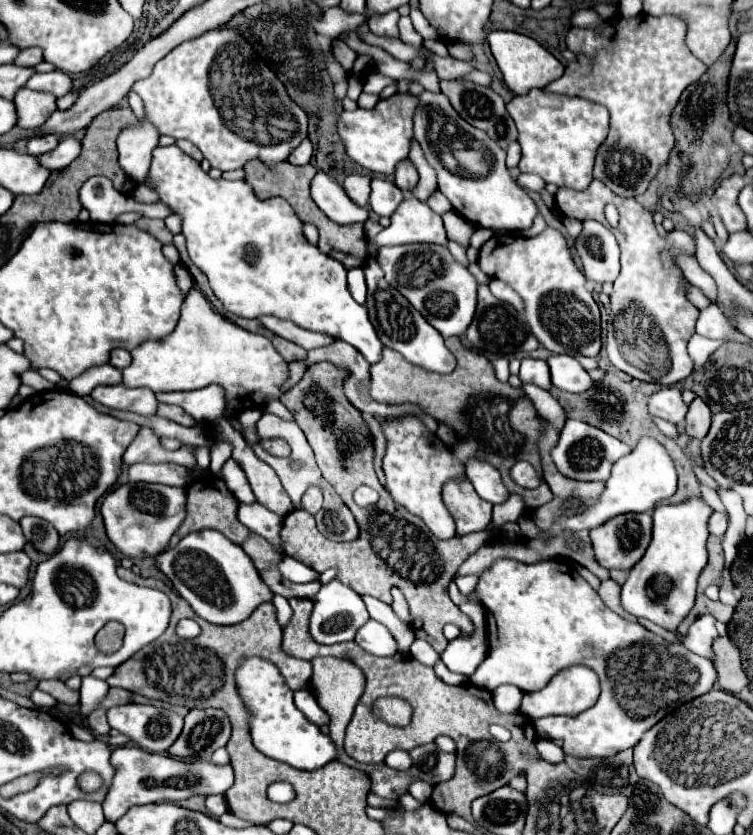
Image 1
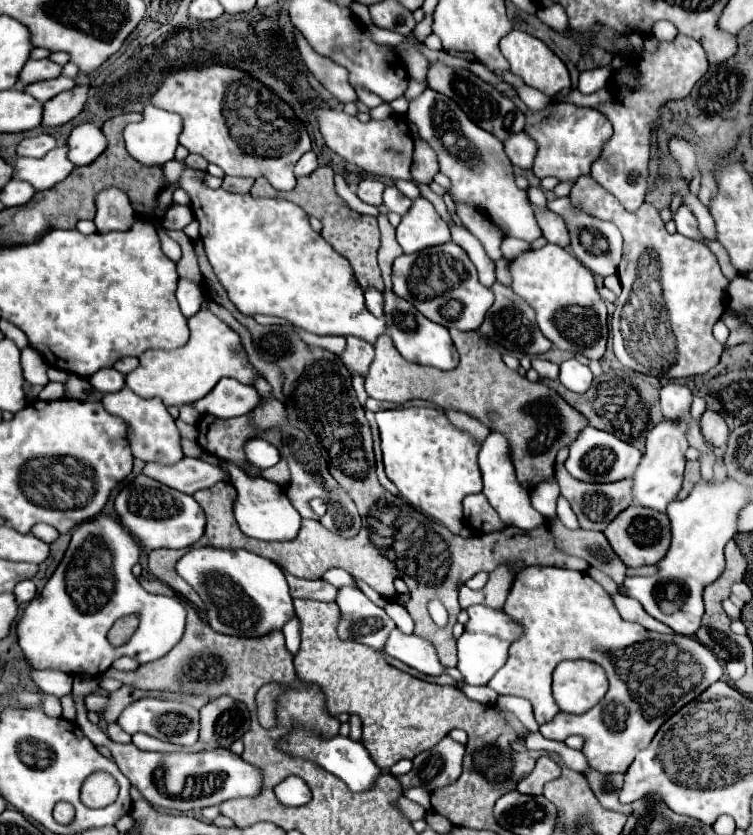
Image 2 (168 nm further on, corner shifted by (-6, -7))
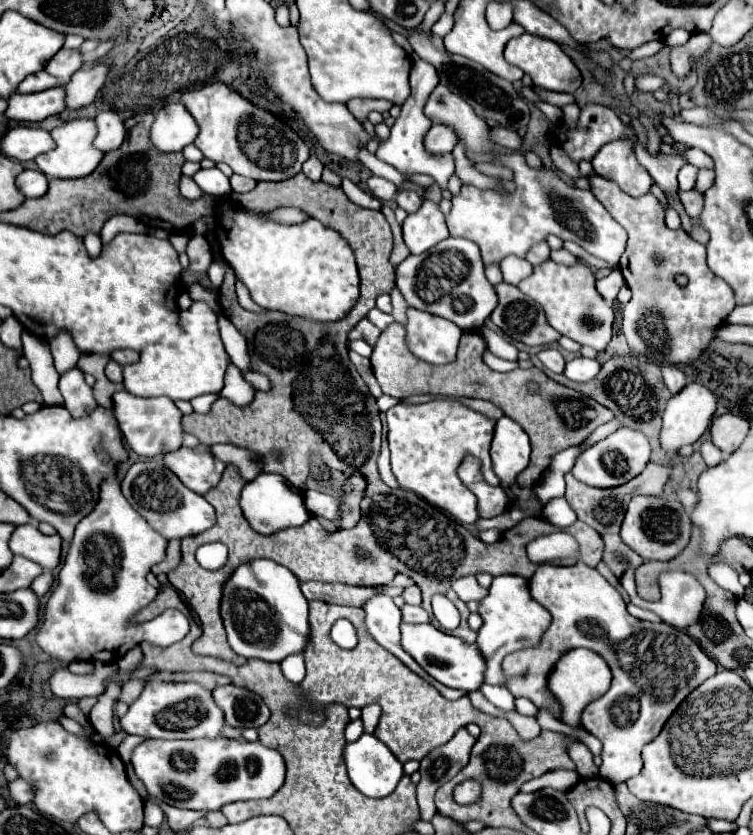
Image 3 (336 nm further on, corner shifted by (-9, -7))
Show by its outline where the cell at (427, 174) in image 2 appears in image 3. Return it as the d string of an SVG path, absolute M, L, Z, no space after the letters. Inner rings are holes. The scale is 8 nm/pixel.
M435 123L425 137L425 147L431 153L449 153L455 145L457 145L455 129L443 123Z

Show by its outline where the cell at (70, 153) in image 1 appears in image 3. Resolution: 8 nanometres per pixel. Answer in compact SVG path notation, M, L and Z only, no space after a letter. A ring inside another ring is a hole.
M113 109L109 111L101 111L97 117L97 127L99 127L99 135L97 135L97 149L101 149L103 153L121 147L121 143L127 137L127 127L125 127L125 119L115 113Z

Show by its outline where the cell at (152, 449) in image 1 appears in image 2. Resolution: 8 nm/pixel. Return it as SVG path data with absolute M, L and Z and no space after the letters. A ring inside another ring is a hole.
M122 389L118 393L108 393L102 397L102 405L108 413L122 417L128 423L130 433L130 447L136 459L142 459L144 463L162 463L162 465L174 465L182 459L180 451L180 435L174 425L174 419L170 417L166 405L154 397L154 399L142 399L130 389Z

